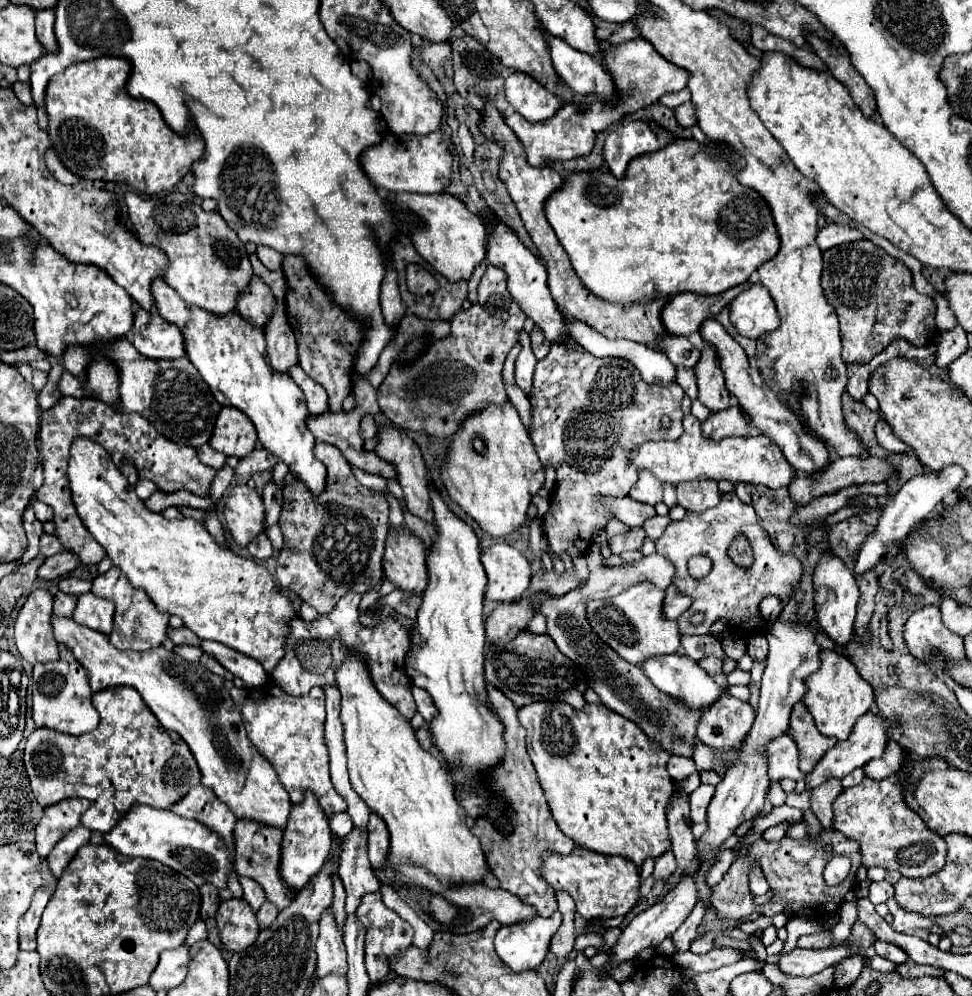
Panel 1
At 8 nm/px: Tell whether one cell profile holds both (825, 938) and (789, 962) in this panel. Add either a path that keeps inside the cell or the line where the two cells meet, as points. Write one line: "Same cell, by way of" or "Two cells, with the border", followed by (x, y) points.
Two cells, with the border (796, 947), (798, 949), (813, 950), (827, 949), (830, 947)

